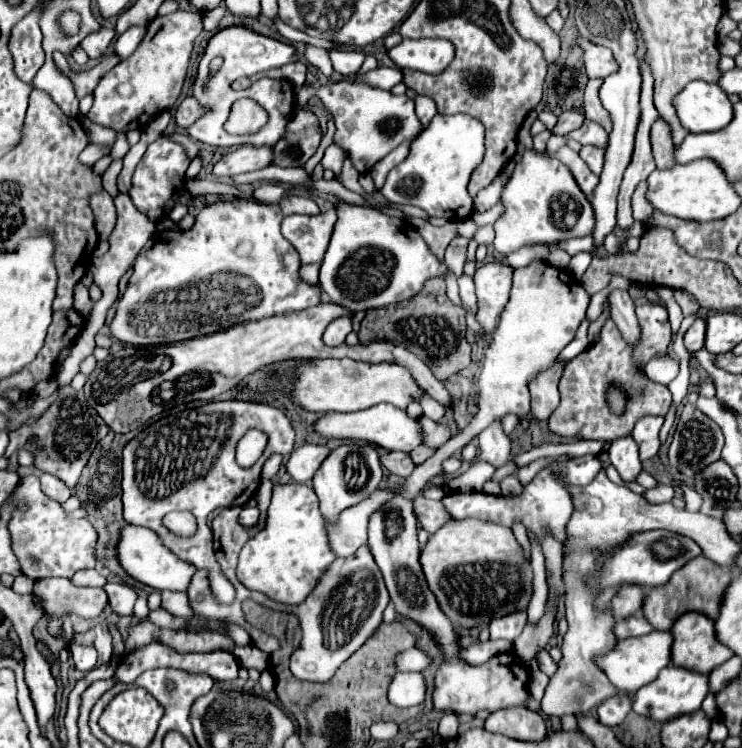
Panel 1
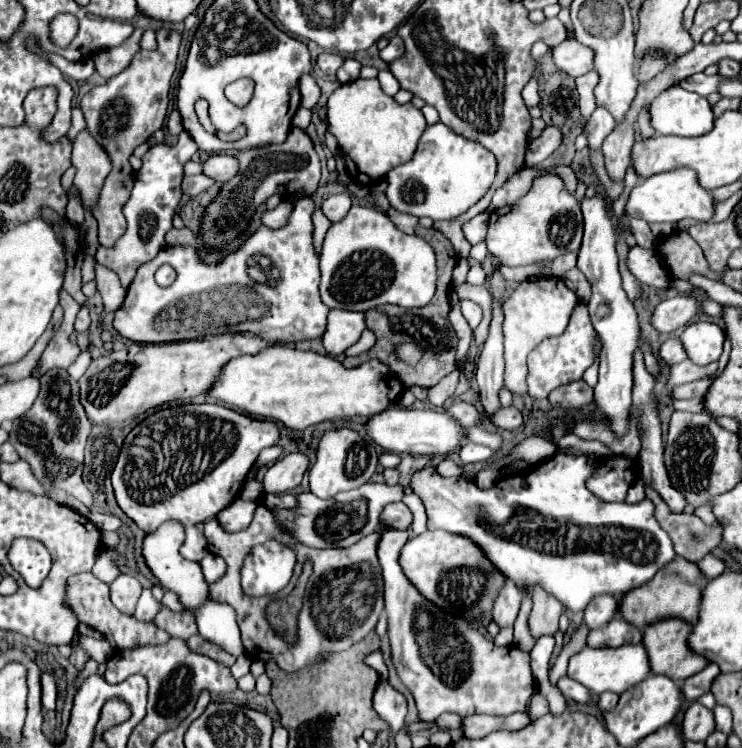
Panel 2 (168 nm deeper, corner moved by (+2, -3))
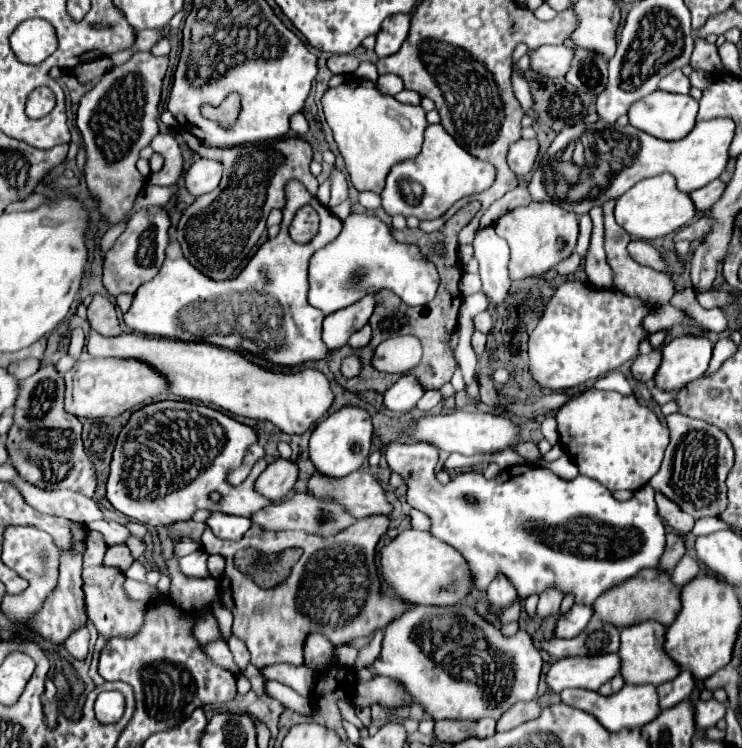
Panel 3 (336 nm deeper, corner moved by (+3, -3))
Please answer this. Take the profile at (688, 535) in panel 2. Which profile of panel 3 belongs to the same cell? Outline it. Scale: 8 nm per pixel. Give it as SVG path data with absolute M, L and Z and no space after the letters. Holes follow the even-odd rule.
M668 532L668 542L666 542L666 554L660 562L660 568L662 570L672 570L676 568L676 564L680 562L680 558L686 554L686 538L678 532Z

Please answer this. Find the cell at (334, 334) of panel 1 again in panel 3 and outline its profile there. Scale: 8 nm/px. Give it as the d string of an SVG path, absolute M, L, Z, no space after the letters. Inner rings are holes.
M366 296L364 300L340 312L328 314L324 318L324 332L322 332L322 340L328 346L328 350L332 352L342 348L354 332L358 332L362 326L368 324L372 312L374 312L374 296Z

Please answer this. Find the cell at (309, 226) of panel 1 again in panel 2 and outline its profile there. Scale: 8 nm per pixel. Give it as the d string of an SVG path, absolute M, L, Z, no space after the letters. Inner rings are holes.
M347 192L341 194L333 194L323 202L323 212L327 218L331 218L331 222L339 222L345 218L345 214L349 212L349 208L353 206L353 200Z

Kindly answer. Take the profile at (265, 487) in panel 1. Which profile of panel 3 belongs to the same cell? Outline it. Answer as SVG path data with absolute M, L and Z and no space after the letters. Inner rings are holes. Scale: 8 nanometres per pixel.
M370 516L358 520L356 528L348 528L348 532L342 532L332 540L320 540L320 536L308 536L306 532L270 532L260 528L258 524L252 524L250 530L244 534L244 538L236 542L220 540L218 536L212 534L210 528L204 530L200 538L204 552L222 554L226 558L226 570L224 576L220 578L220 600L234 614L234 636L248 646L252 654L252 664L256 668L280 664L280 662L300 666L304 662L304 642L312 632L324 634L332 644L348 644L348 640L370 636L374 634L374 630L384 628L388 620L392 620L392 616L398 616L398 612L404 610L404 604L390 600L388 594L382 592L382 580L378 576L378 566L376 566L376 546L380 538L386 534L388 522L390 520L386 516ZM274 546L300 546L304 554L300 562L296 562L296 566L292 568L290 578L282 586L276 586L274 590L266 592L256 582L252 582L248 574L236 570L234 554L242 548L254 548L258 554L268 554L268 548Z

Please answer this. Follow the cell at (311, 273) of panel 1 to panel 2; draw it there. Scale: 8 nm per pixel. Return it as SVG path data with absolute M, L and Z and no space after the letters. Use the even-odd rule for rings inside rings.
M315 210L315 214L313 214L313 224L315 224L315 250L317 250L317 254L319 254L319 252L321 252L323 238L325 238L325 232L327 232L329 226L331 226L331 220L323 214L323 210Z

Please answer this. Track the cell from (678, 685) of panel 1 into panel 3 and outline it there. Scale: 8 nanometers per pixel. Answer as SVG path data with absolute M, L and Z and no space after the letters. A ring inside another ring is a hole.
M626 684L618 694L612 696L600 696L598 692L584 690L584 688L568 688L562 692L562 702L596 716L596 720L600 720L600 724L608 732L620 732L622 728L642 728L644 724L652 722L662 710L658 688L654 684L642 684L642 686Z

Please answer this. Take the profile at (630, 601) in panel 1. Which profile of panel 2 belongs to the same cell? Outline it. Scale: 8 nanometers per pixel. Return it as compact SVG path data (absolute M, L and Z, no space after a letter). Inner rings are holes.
M611 594L595 596L589 602L589 606L585 608L583 622L587 624L589 630L601 628L601 626L609 624L609 620L617 614L617 608L619 608L619 598L617 596L611 596Z

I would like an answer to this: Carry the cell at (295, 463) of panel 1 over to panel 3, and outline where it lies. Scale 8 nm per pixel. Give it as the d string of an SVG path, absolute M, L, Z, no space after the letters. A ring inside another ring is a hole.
M278 458L272 464L268 464L268 468L260 474L260 478L256 480L256 490L268 500L280 502L292 492L296 478L298 478L298 464L294 460Z

